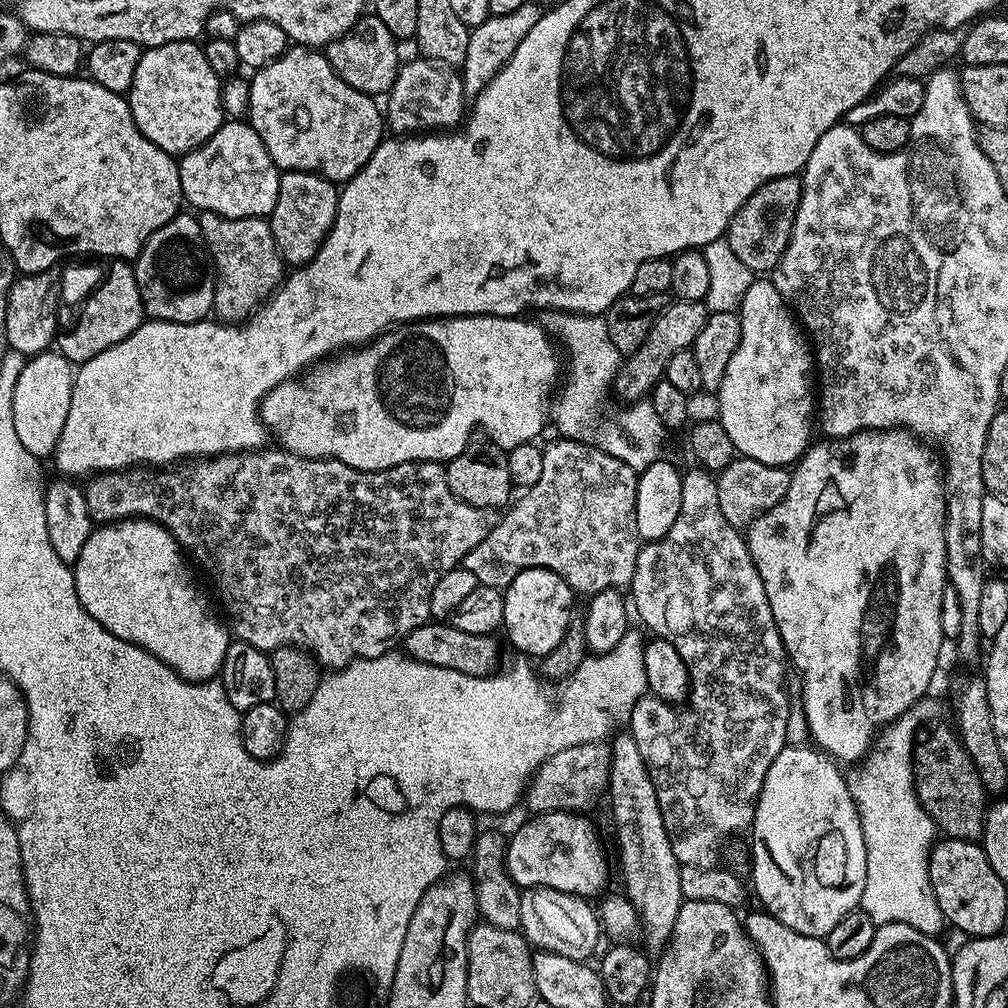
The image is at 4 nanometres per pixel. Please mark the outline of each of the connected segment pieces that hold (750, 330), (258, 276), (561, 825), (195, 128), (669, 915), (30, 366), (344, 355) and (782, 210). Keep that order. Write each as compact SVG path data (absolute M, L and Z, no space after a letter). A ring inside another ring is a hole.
M753 279L750 290L746 290L742 298L738 315L738 350L734 350L734 358L730 358L730 366L726 366L726 374L718 389L720 425L724 427L726 434L730 434L730 442L734 442L740 456L748 456L763 464L795 465L813 439L811 436L812 428L814 432L814 376L813 373L812 376L808 373L814 368L813 349L806 343L805 333L798 327L797 317L788 301L782 298L780 291L772 285L771 279Z
M200 212L198 219L204 235L204 243L208 245L208 255L212 257L216 270L216 293L212 303L215 315L220 315L219 319L224 322L243 321L245 318L251 317L275 293L286 275L286 261L276 248L271 223L259 216L231 220L213 212Z
M542 812L533 815L507 841L507 870L509 876L521 889L553 888L571 892L573 896L592 898L595 892L604 888L608 880L608 860L604 857L604 848L600 845L600 836L596 828L587 820L587 815L571 812Z
M191 40L166 42L162 46L141 51L134 82L127 90L126 99L134 122L154 146L179 158L205 144L220 125L226 113L220 106L221 77L210 66L203 47Z
M631 734L620 735L610 744L612 765L608 767L606 796L612 799L612 820L616 823L616 840L620 843L620 864L624 867L622 888L635 919L637 916L644 927L643 947L656 954L672 939L678 910L685 901L680 885L681 865L678 858L674 858L668 831L662 822L658 794L638 750L638 742L634 742Z
M45 350L29 357L19 372L12 399L14 430L22 446L26 446L26 450L37 456L37 459L44 460L46 456L51 457L55 453L70 410L73 379L71 361L56 350Z
M449 316L447 318L427 318L417 320L415 322L405 322L399 326L393 327L391 330L385 330L381 332L379 336L367 341L367 343L365 343L363 346L353 347L351 349L353 352L346 352L350 350L344 350L339 354L333 355L331 358L325 358L319 361L319 363L317 363L314 368L314 370L316 370L316 385L307 384L306 381L300 380L304 378L293 378L291 380L277 383L276 388L274 390L270 390L260 404L260 419L265 429L272 431L273 428L273 430L276 431L277 438L281 440L279 443L283 445L287 451L295 454L295 456L309 456L315 460L323 460L325 458L329 460L341 460L342 462L346 462L346 466L354 466L363 472L377 472L378 470L386 470L387 468L393 468L399 464L405 464L407 460L435 460L437 462L450 461L454 459L454 457L458 454L462 454L465 448L469 447L470 441L473 439L473 437L471 438L472 431L475 430L476 424L478 427L484 428L485 434L488 435L485 437L487 437L491 443L498 444L505 450L513 448L514 446L518 446L519 444L531 444L537 439L536 435L538 435L539 432L543 430L544 419L547 421L550 416L550 396L548 400L548 394L552 388L552 383L554 383L554 388L554 385L558 380L558 372L556 376L557 349L554 347L553 341L550 339L547 331L545 331L545 329L541 327L539 323L536 323L537 325L531 324L530 321L524 319L528 318L521 318L520 316Z
M799 175L779 176L767 180L762 187L754 190L754 194L750 194L750 198L736 211L728 224L728 245L754 274L771 273L782 258L798 214L801 187L802 180Z

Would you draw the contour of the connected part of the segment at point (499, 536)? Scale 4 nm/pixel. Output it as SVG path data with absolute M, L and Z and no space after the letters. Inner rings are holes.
M556 438L553 444L545 443L543 449L542 475L538 482L534 482L534 486L521 495L524 497L520 501L517 499L503 513L505 516L497 524L495 521L489 527L486 538L466 554L462 566L474 574L477 585L485 584L501 590L527 568L549 568L562 577L576 594L591 594L607 588L627 589L634 578L634 566L642 547L636 525L638 473L626 462L612 456L611 451L591 448L584 440Z

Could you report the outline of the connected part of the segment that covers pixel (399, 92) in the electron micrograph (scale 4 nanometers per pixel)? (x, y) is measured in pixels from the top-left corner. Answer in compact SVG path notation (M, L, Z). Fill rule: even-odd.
M427 58L401 63L392 91L387 93L386 124L392 128L424 128L420 130L452 130L466 116L464 81L459 71L441 66Z

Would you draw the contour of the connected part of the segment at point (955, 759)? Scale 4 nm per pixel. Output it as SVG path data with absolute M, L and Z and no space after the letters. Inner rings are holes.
M939 724L929 727L914 749L916 797L945 837L976 842L984 834L986 793L971 751L956 741L955 734L946 725Z

